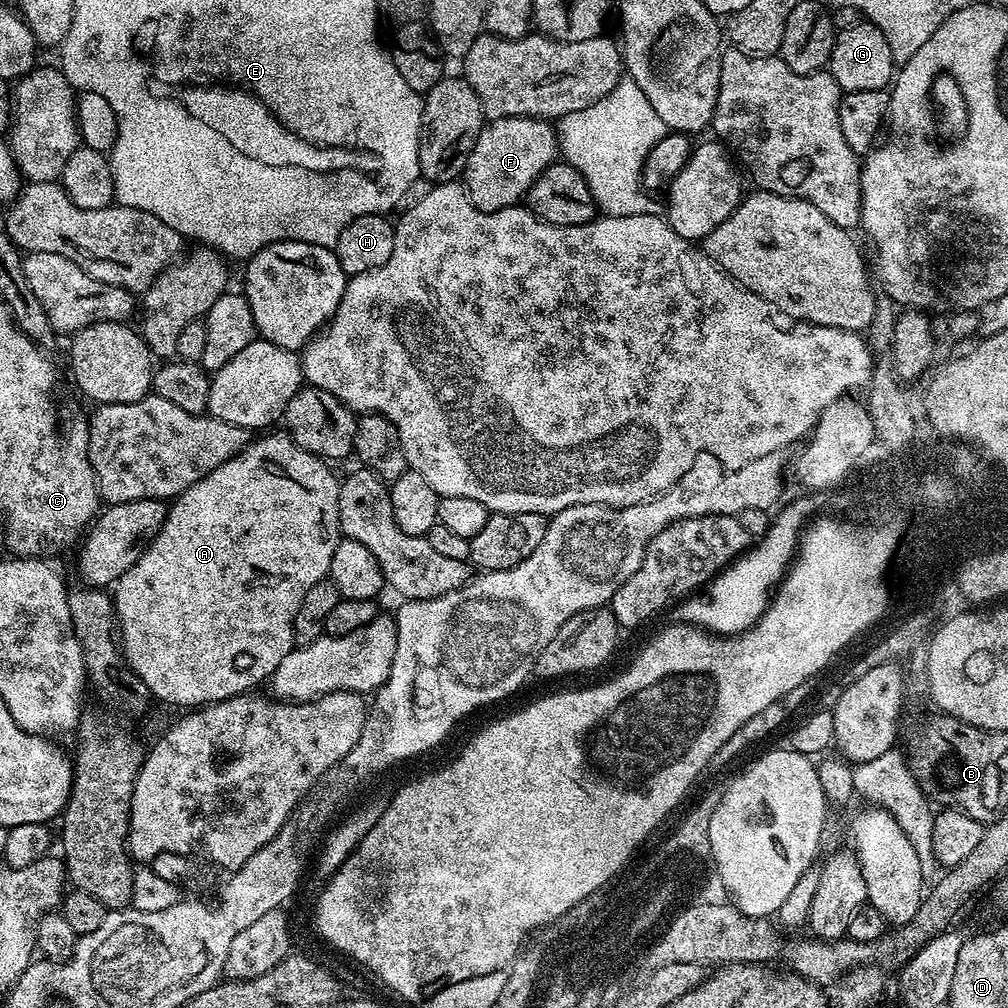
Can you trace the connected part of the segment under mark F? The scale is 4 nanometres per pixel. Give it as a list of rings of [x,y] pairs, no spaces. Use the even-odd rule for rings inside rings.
[[[507,116],[506,118],[498,118],[497,120],[488,120],[484,129],[478,134],[478,142],[474,142],[474,150],[470,150],[470,158],[464,167],[462,183],[468,192],[468,196],[474,202],[474,206],[478,206],[478,210],[483,212],[497,212],[503,208],[515,208],[527,197],[531,186],[541,174],[546,171],[551,164],[557,163],[558,160],[558,132],[549,121],[542,120],[534,116]]]

